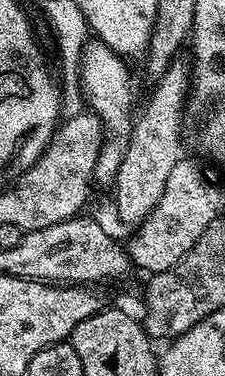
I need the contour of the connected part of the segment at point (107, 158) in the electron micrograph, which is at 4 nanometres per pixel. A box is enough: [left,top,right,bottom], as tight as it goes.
[80,41,134,189]

